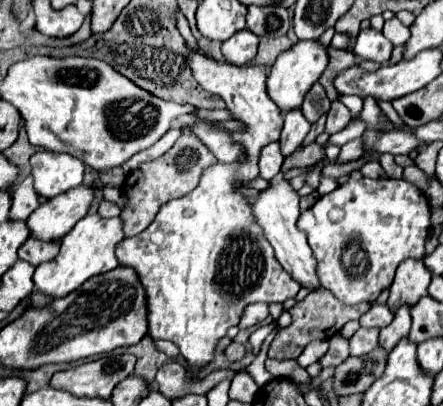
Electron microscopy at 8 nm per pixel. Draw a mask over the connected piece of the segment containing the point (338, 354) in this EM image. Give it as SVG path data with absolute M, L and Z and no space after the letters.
M334 335L334 337L330 339L330 349L328 349L328 353L320 359L320 365L322 365L322 369L324 369L324 367L336 367L336 365L340 365L346 357L348 357L348 339L344 339L344 337L340 337L340 335Z

